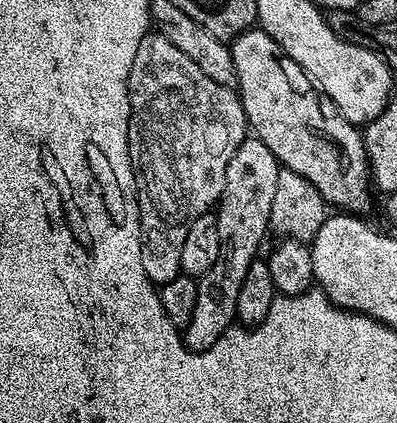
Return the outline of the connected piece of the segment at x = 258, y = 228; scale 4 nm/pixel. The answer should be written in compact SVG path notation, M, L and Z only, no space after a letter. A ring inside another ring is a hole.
M245 137L239 147L233 153L225 169L225 183L223 191L217 200L217 214L215 224L219 234L219 262L215 264L214 271L206 271L198 276L197 282L197 305L193 311L191 322L185 329L185 345L191 351L208 351L211 344L217 342L228 327L232 326L235 319L235 305L237 303L237 293L241 291L241 281L245 281L245 269L260 254L259 242L263 239L263 234L268 234L271 202L273 201L273 189L277 189L277 177L281 170L281 164L277 157L259 139Z

